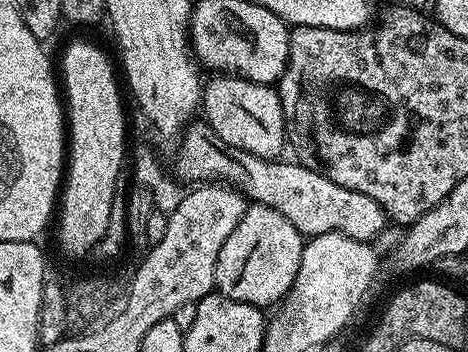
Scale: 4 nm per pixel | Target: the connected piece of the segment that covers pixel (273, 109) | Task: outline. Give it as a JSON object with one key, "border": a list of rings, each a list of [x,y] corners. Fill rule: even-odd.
{"border":[[[217,74],[212,79],[210,84],[208,81],[204,85],[201,94],[204,123],[210,124],[215,134],[231,148],[255,154],[264,160],[278,159],[284,153],[281,151],[287,148],[287,129],[276,87],[256,84],[241,76]]]}

